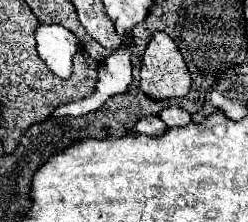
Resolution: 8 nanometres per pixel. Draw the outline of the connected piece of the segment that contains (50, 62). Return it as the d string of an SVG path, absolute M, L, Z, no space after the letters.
M39 22L35 30L36 50L41 60L60 78L67 79L72 74L73 56L79 41L75 35L59 24Z

